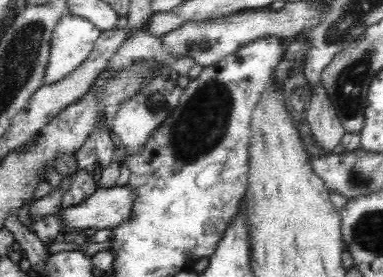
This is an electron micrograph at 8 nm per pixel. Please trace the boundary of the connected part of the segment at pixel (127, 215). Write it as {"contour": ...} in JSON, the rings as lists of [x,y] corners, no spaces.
{"contour":[[[126,186],[110,188],[100,187],[81,201],[59,214],[65,232],[81,232],[81,230],[113,230],[121,223],[133,218],[136,192]]]}

